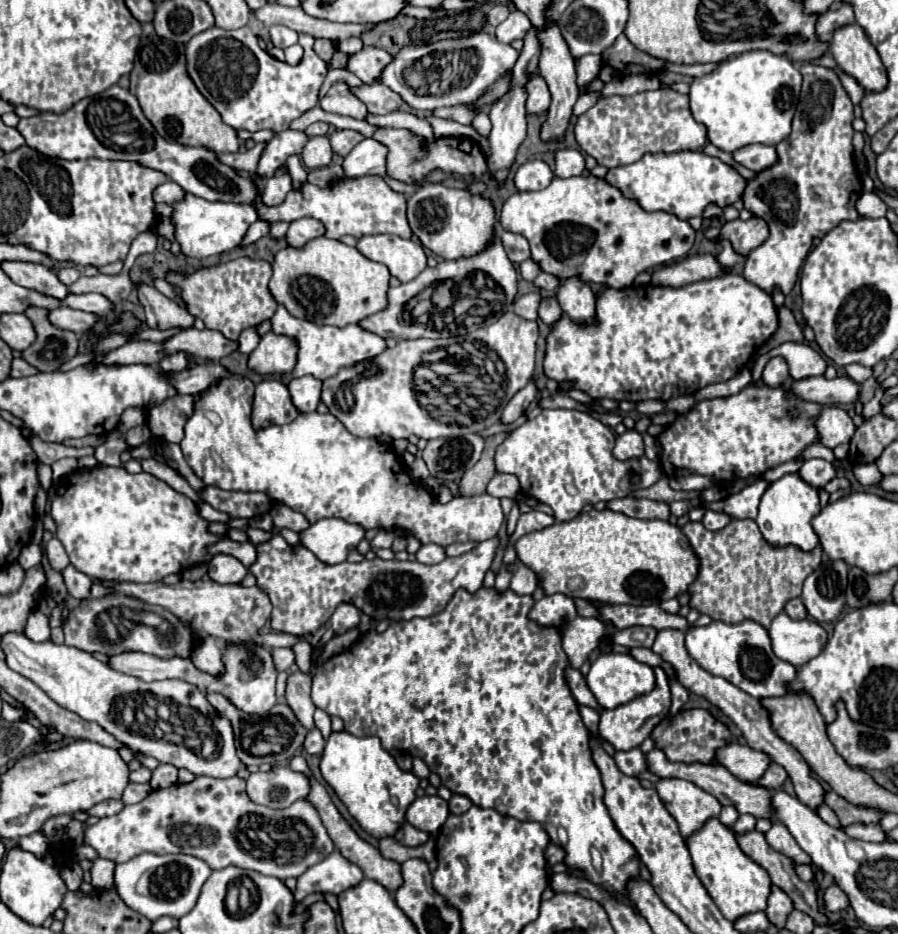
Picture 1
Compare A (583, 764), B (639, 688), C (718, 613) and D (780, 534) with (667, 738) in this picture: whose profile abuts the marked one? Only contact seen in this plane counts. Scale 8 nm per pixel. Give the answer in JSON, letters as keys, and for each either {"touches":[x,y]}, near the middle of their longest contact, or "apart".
{"A":"apart","B":"apart","C":"apart","D":"apart"}

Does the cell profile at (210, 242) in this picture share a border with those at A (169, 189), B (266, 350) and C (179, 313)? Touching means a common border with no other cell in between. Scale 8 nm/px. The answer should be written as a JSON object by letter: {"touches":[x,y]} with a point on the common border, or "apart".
{"A":{"touches":[179,199]},"B":"apart","C":"apart"}

